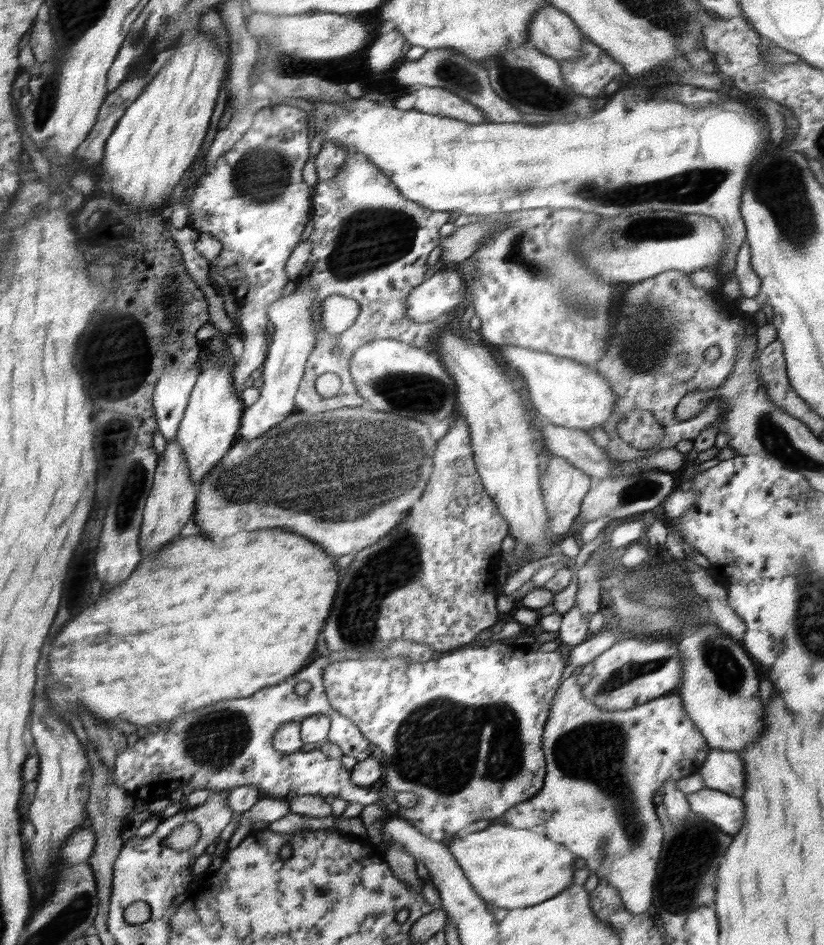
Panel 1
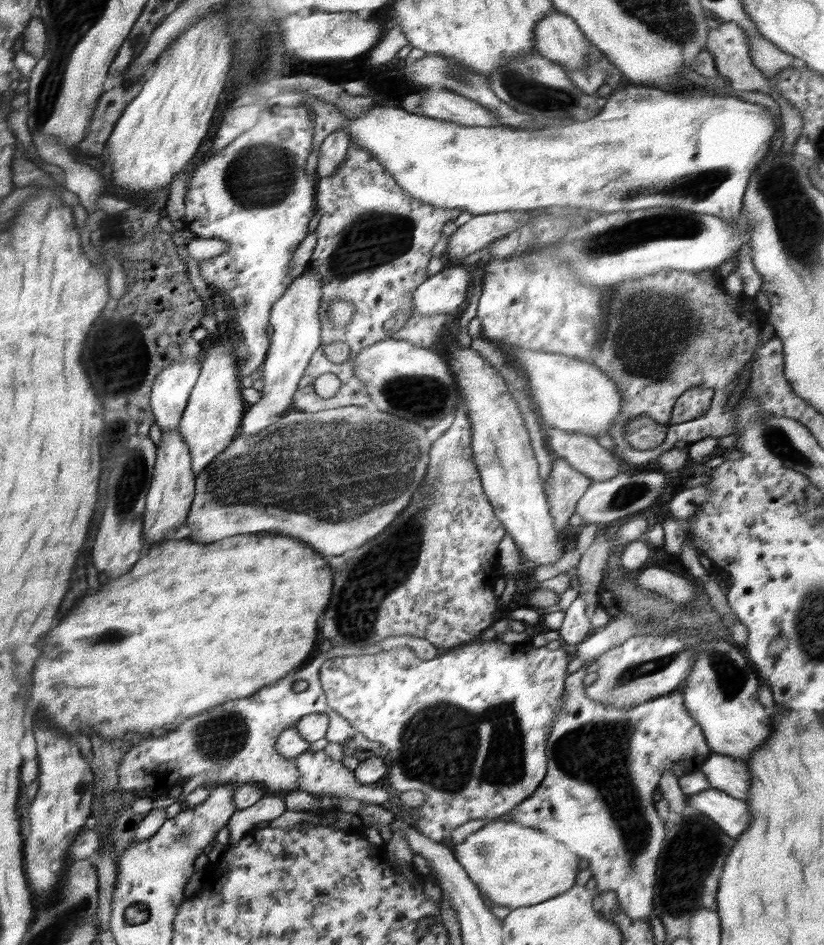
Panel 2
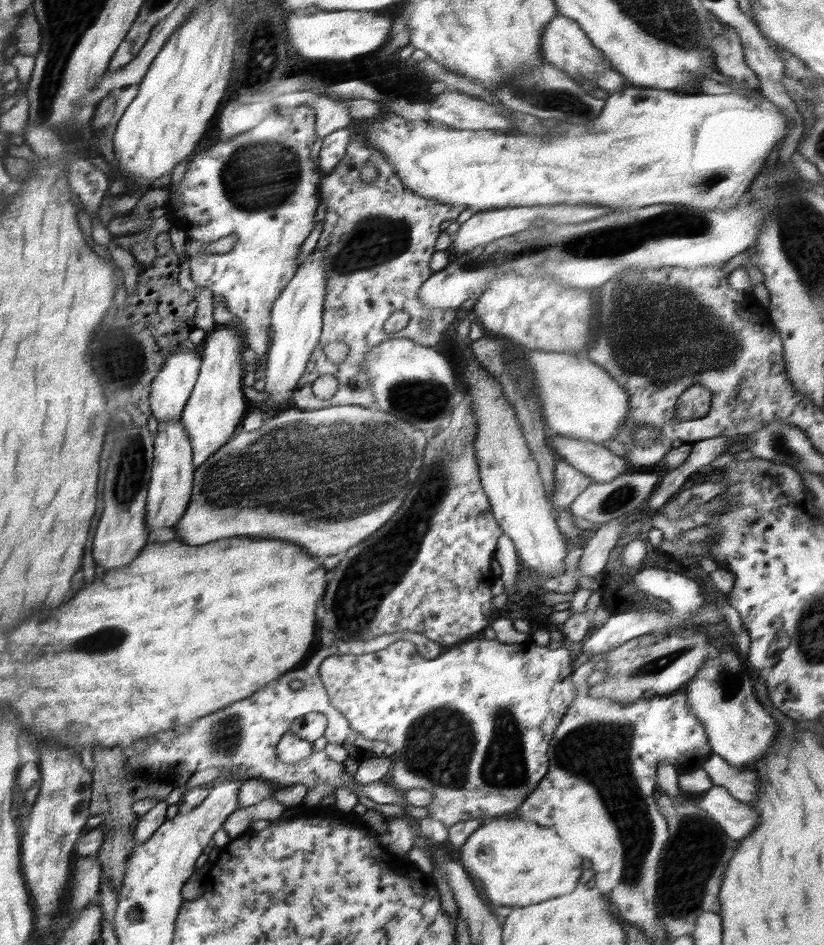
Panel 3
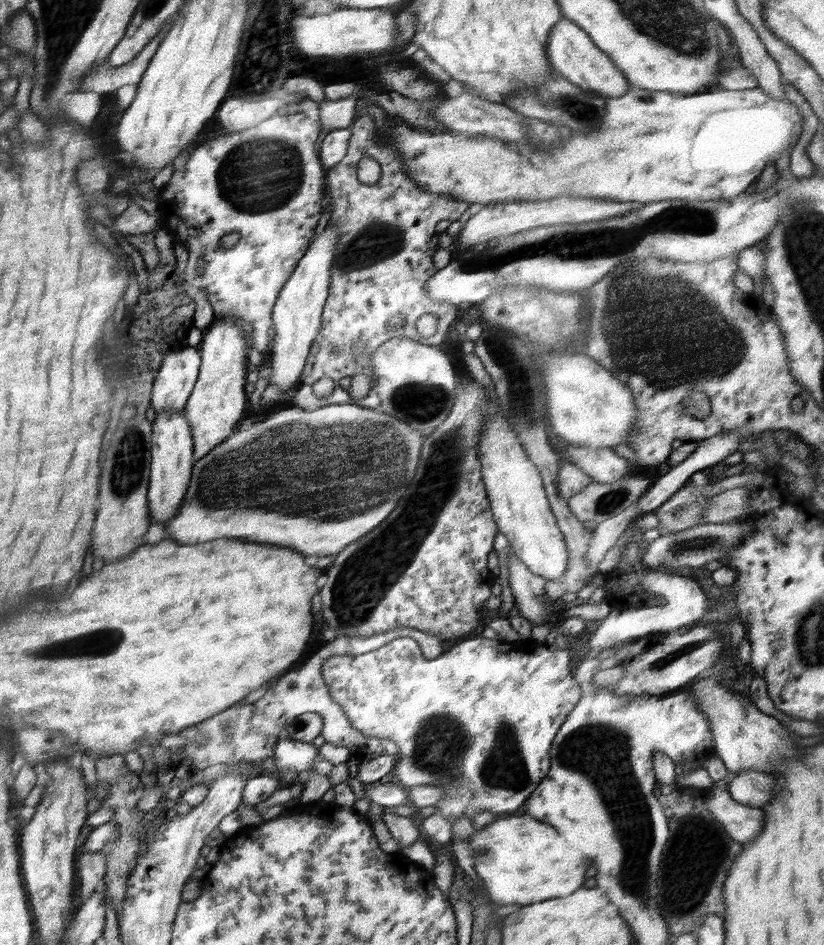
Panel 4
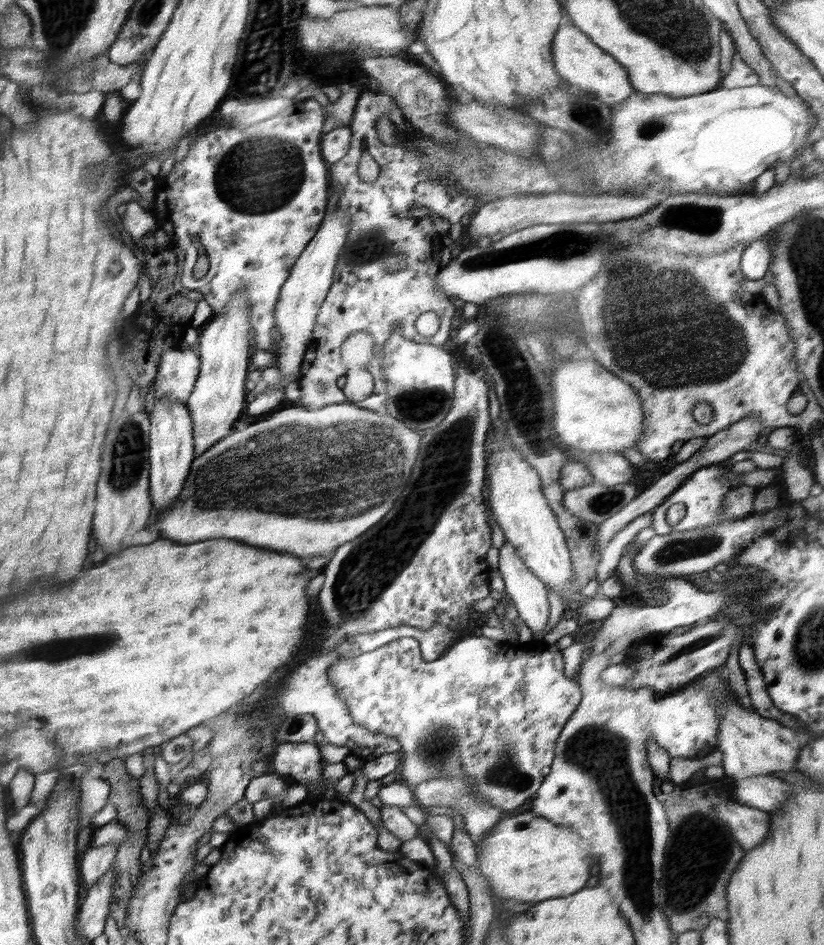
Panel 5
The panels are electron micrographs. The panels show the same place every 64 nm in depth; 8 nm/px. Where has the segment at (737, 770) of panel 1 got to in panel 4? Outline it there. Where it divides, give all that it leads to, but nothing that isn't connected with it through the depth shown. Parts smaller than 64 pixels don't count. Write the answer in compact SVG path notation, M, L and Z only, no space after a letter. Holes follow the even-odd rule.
M711 756L709 760L705 760L705 770L707 770L709 780L713 780L713 784L719 782L719 780L729 778L731 780L727 784L729 796L733 798L733 802L749 806L749 808L763 808L775 792L771 774L745 772L745 774L731 776L729 770L725 768L725 764L721 762L721 758Z

